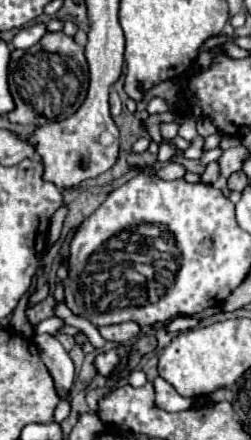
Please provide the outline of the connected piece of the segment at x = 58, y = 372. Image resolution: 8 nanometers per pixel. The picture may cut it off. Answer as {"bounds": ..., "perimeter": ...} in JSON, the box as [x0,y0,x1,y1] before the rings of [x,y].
{"bounds":[33,333,75,399],"perimeter":[[[43,333],[43,335],[37,335],[33,341],[37,345],[37,351],[39,351],[43,363],[47,365],[47,369],[55,381],[57,395],[61,399],[69,399],[69,389],[71,389],[73,377],[75,377],[71,357],[67,355],[63,345],[53,335]]]}

